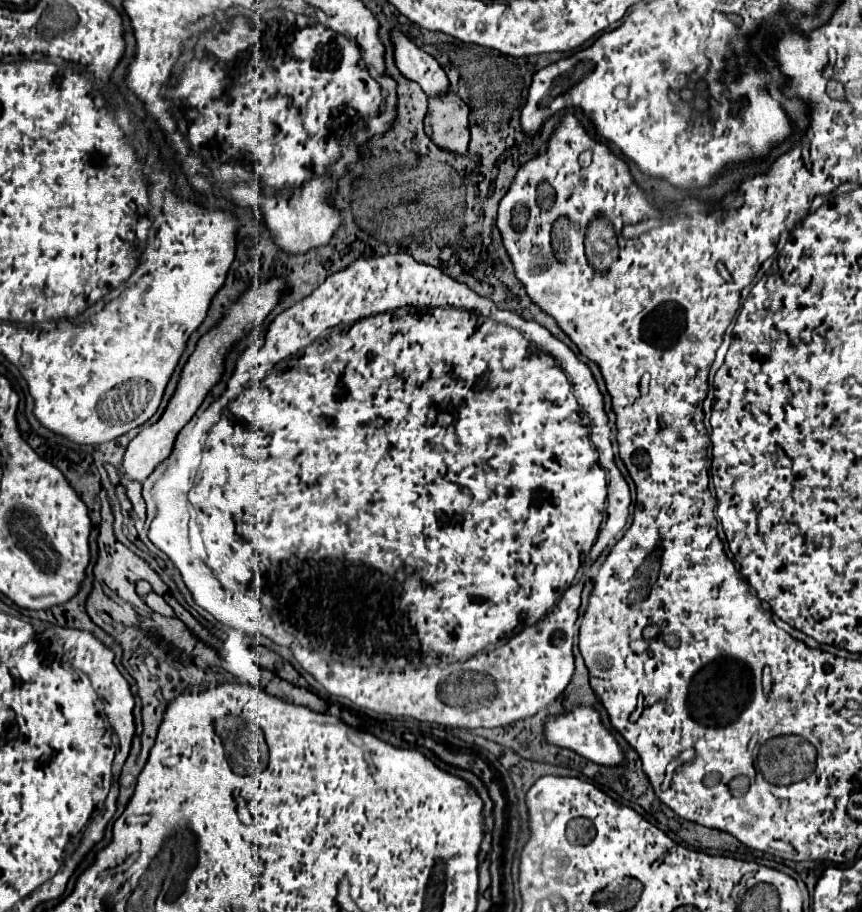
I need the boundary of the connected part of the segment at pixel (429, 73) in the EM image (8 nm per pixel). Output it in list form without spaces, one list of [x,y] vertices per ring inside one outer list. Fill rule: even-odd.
[[[396,28],[390,30],[390,40],[394,44],[394,64],[408,80],[418,82],[428,96],[450,90],[450,82],[440,64],[420,50],[404,32]]]

